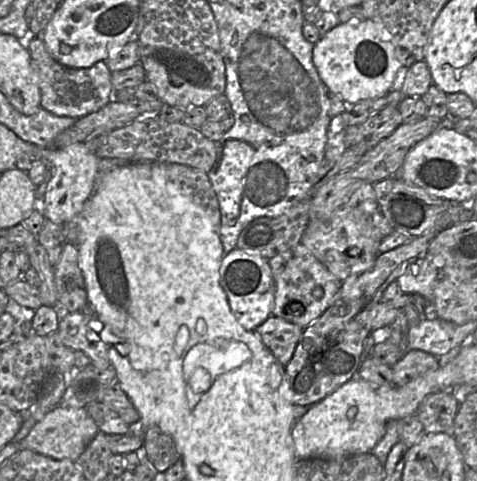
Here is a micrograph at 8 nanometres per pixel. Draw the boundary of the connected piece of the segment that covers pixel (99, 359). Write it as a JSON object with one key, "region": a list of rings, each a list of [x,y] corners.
{"region":[[[63,312],[57,332],[68,348],[84,352],[97,368],[112,367],[109,348],[115,343],[115,334],[105,327],[98,316]]]}

